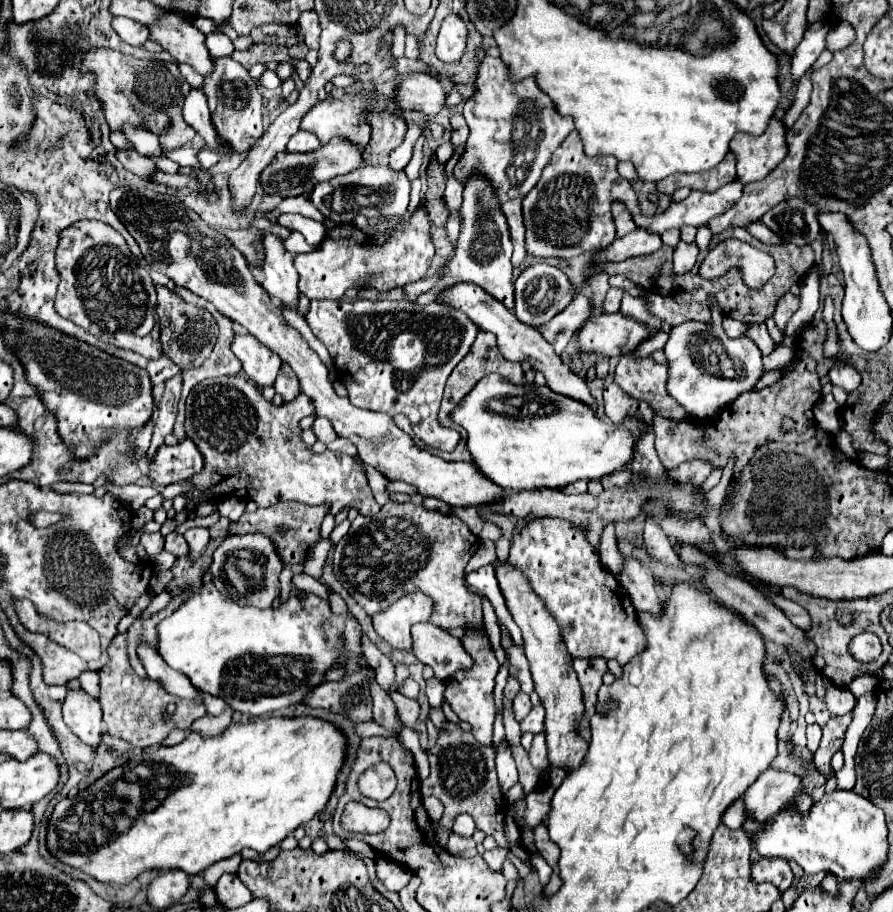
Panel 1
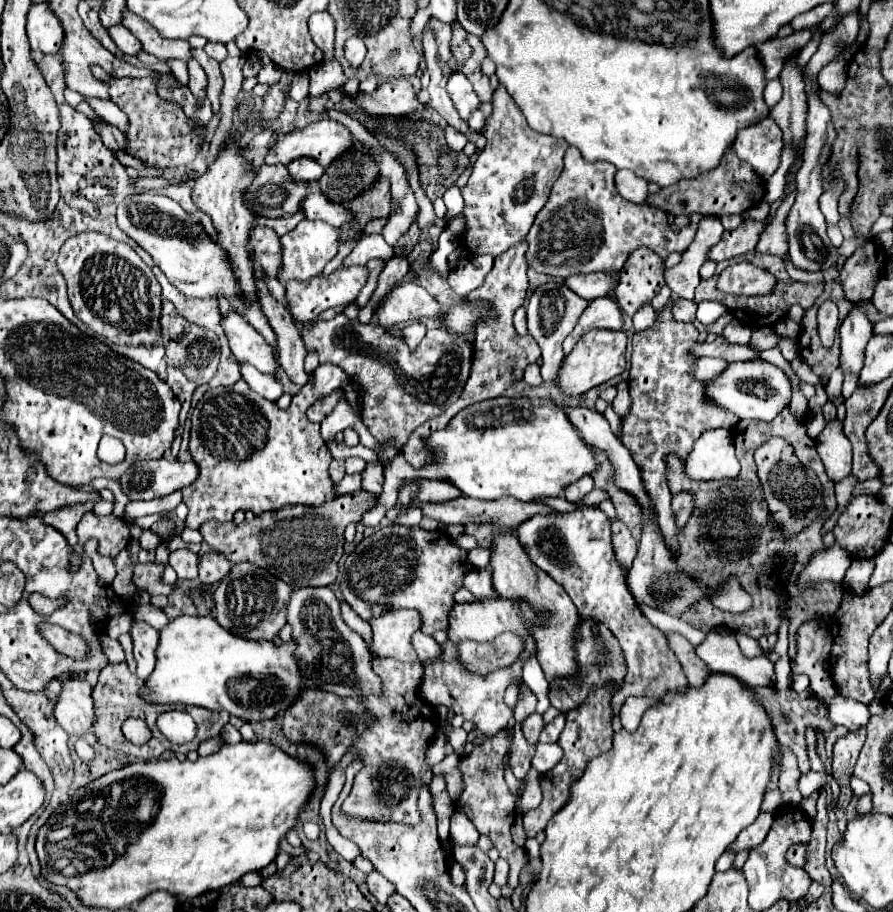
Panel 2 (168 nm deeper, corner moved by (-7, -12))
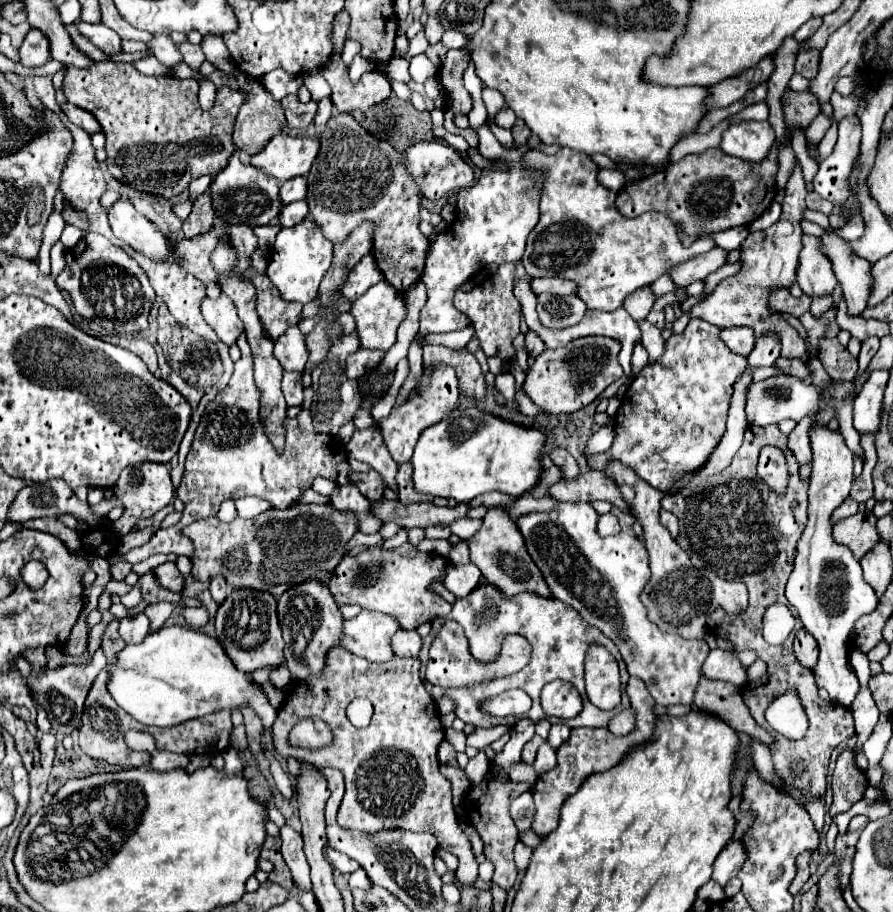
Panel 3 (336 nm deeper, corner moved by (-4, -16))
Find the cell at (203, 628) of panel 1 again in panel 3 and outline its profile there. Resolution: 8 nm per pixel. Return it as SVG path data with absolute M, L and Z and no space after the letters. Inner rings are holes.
M163 626L157 632L151 632L145 642L135 644L135 646L125 646L119 652L117 658L117 668L111 672L109 680L109 692L113 700L129 712L137 722L147 724L147 726L175 726L185 720L205 716L209 712L217 710L235 710L241 706L249 706L255 710L255 714L263 720L265 728L271 728L275 720L275 710L269 704L267 694L259 684L253 682L251 672L239 672L235 664L231 664L231 658L227 656L225 648L221 648L217 638L207 636L201 630L193 630L189 626ZM197 702L207 702L211 710L197 710Z

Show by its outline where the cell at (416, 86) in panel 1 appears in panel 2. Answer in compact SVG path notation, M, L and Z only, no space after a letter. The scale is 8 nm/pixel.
M388 78L376 86L372 94L356 92L350 100L364 108L368 114L394 114L406 116L424 110L424 104L418 100L416 90L406 78Z

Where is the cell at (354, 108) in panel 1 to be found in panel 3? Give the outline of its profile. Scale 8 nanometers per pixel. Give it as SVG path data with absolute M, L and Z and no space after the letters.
M279 132L259 154L251 156L251 164L275 180L285 182L295 176L307 176L317 154L319 136L305 138Z

